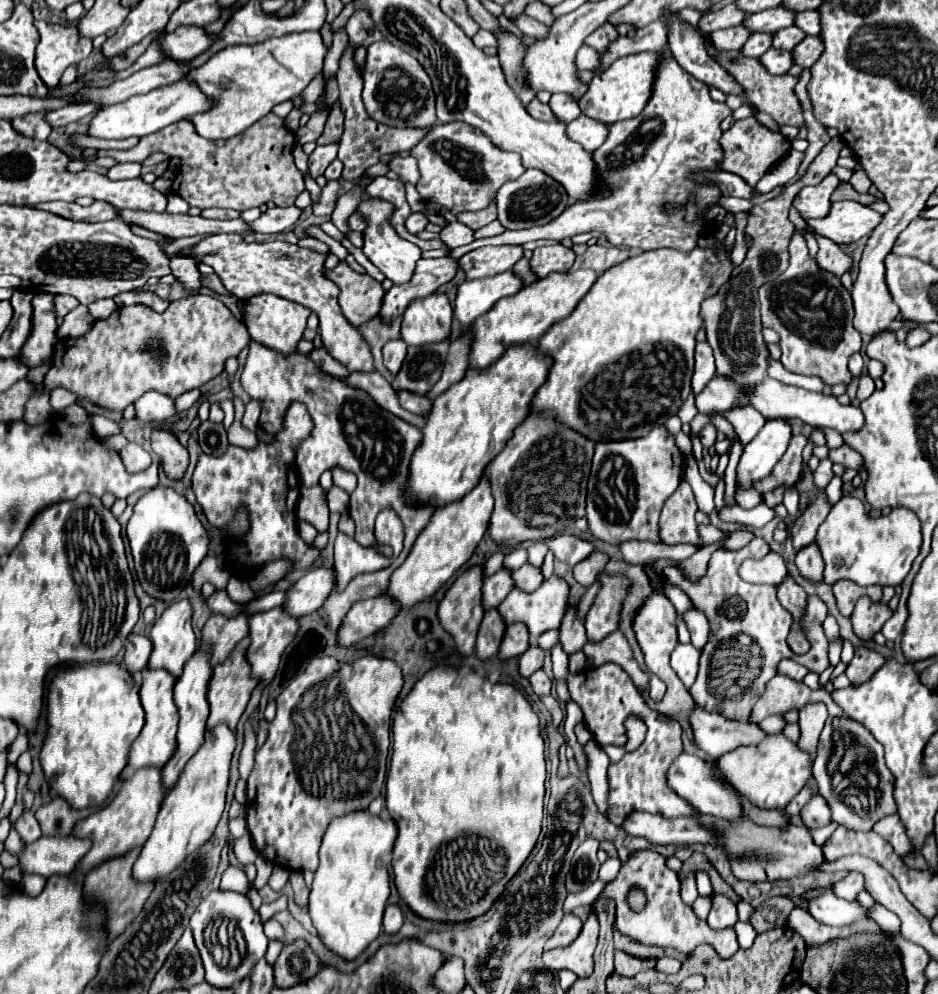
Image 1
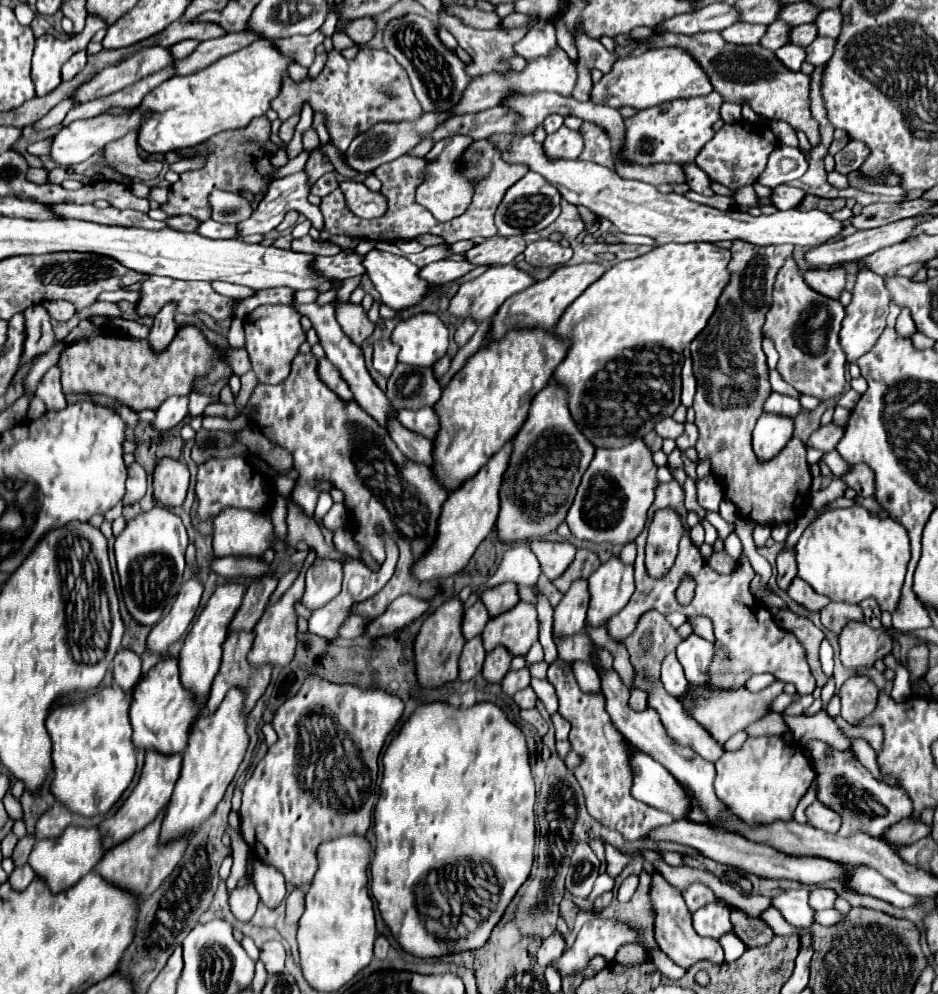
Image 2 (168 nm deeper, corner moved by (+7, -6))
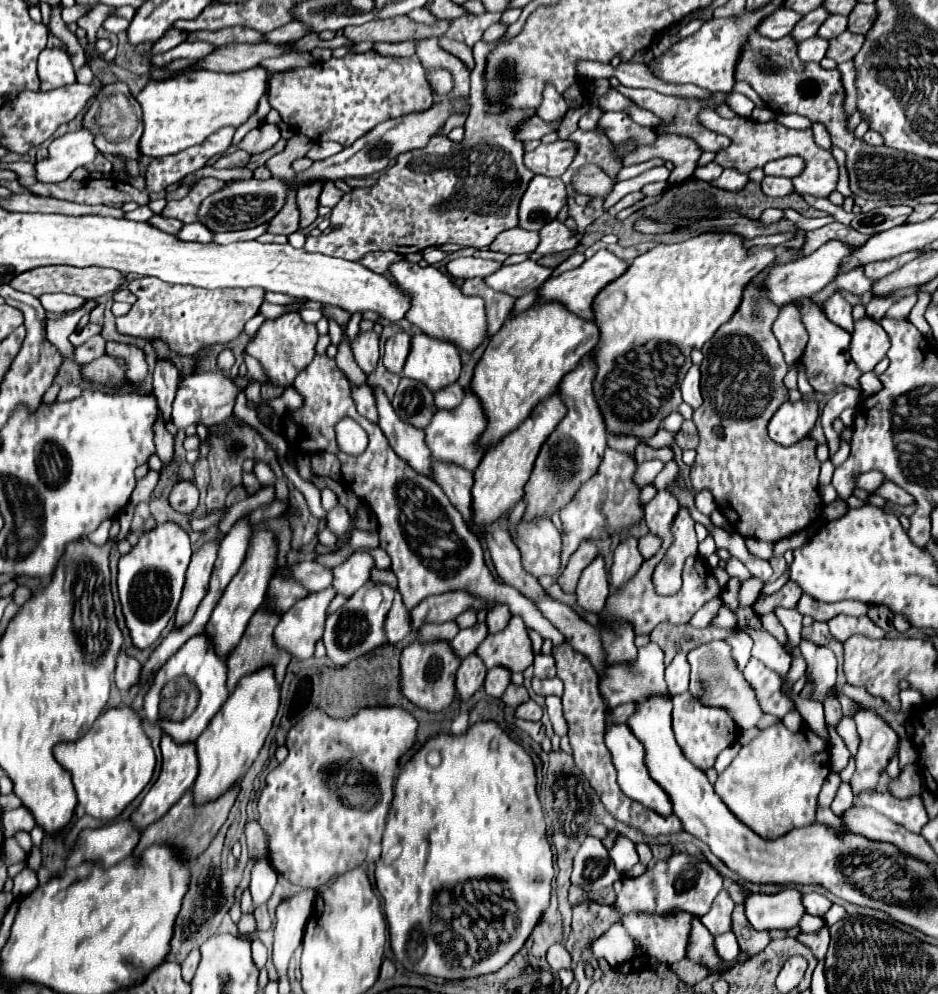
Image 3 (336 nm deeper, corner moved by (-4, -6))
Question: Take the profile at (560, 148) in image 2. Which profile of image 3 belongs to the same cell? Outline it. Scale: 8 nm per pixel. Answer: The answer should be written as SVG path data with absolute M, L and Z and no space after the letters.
M557 139L555 143L549 145L541 143L535 151L525 153L525 165L537 175L561 177L575 159L575 155L577 155L577 145L573 145L573 141Z

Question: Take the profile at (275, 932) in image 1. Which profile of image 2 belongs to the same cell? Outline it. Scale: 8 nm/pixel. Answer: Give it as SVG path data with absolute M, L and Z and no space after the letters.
M266 941L262 951L260 951L260 961L264 963L268 975L278 975L284 971L284 959L286 951L284 945L278 941Z

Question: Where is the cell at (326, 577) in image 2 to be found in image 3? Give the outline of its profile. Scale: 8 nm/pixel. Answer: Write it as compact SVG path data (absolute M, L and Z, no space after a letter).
M353 553L345 563L333 567L331 587L339 595L353 595L365 581L369 581L369 569L373 567L373 559L367 553Z

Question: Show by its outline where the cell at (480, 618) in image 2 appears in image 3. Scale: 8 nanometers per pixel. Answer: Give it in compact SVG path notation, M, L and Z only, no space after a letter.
M483 621L483 623L477 623L475 627L467 627L467 629L463 629L463 631L459 631L455 637L453 637L453 641L451 641L451 647L453 647L453 651L459 655L459 657L467 657L469 653L473 653L477 647L479 647L479 643L487 637L487 623Z

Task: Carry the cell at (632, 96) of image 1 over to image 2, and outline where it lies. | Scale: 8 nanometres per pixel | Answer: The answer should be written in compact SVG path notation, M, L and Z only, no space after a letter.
M662 47L646 51L640 57L624 57L618 59L610 73L606 73L590 93L594 103L602 103L614 109L620 107L634 107L634 109L648 109L660 105L664 101L680 99L680 97L698 97L708 95L712 91L712 83L706 71L686 53L682 47Z

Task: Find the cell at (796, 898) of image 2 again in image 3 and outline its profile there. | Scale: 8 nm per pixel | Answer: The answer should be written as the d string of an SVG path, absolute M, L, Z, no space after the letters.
M785 887L779 893L753 893L745 901L745 913L749 923L757 929L793 929L805 915L801 903L801 893L797 889Z

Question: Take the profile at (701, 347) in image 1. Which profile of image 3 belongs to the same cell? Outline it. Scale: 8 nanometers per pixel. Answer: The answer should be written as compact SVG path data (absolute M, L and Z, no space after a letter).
M693 365L693 367L687 371L687 375L685 375L683 383L681 383L683 401L689 403L693 409L697 409L697 407L701 405L701 401L703 401L703 397L701 397L701 387L699 387L699 379L701 379L699 365Z

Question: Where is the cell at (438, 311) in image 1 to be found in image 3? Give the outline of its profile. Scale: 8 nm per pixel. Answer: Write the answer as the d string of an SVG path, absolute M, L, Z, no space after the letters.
M427 333L411 335L411 351L403 367L403 375L423 381L429 389L437 391L453 381L461 373L461 357L453 343L433 339Z

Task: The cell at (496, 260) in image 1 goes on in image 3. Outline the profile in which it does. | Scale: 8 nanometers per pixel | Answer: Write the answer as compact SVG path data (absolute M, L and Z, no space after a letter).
M515 227L505 233L499 233L499 237L489 245L489 249L513 255L513 253L533 253L537 245L539 245L537 231L525 231L521 227Z

